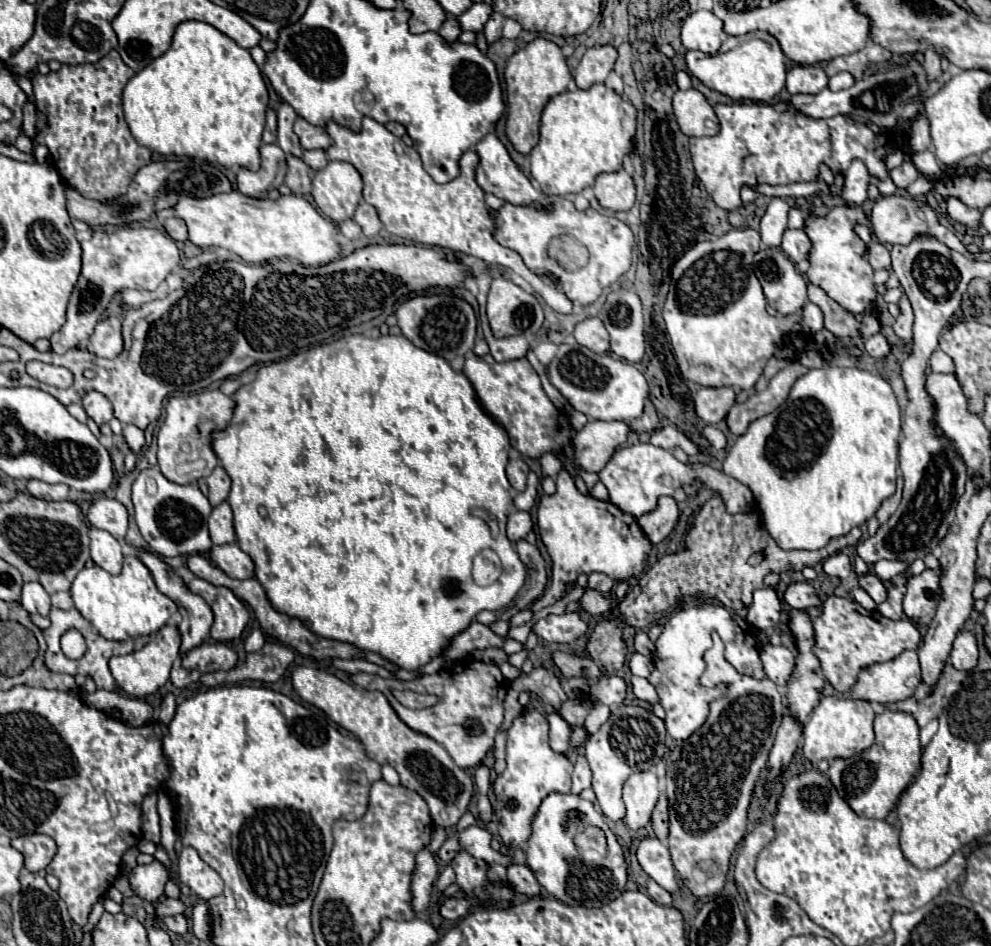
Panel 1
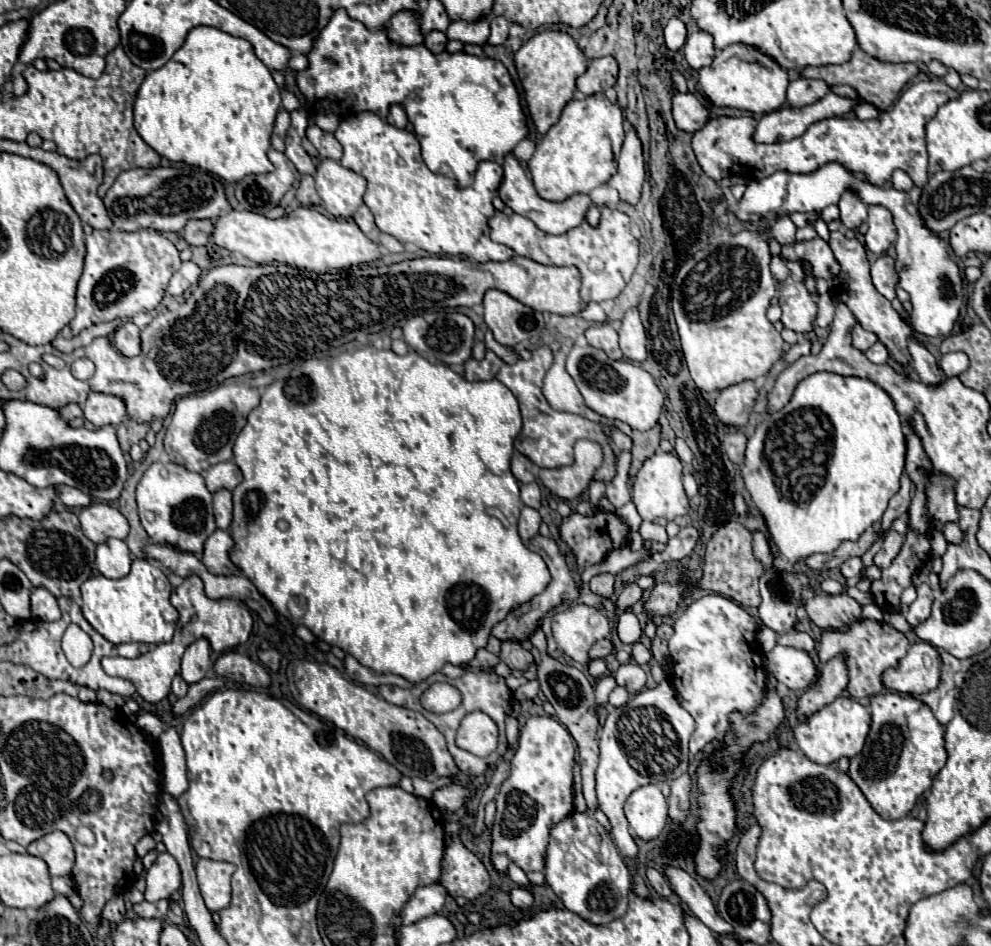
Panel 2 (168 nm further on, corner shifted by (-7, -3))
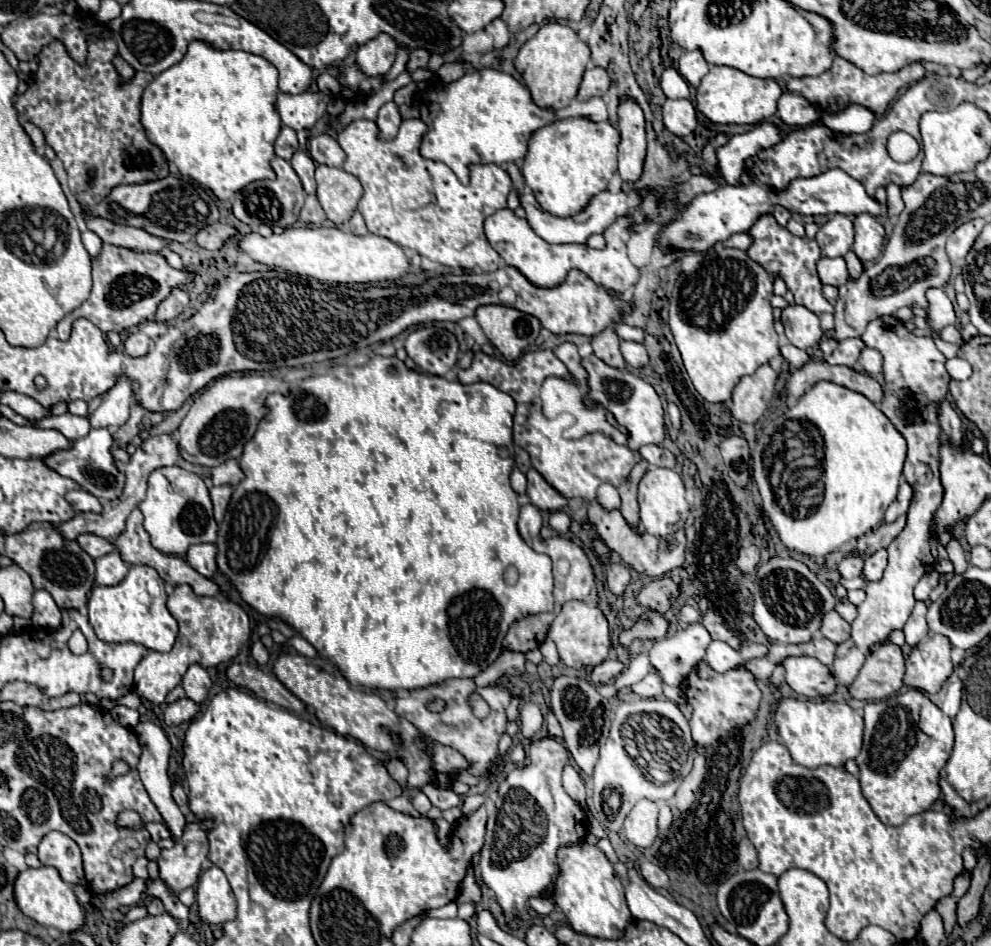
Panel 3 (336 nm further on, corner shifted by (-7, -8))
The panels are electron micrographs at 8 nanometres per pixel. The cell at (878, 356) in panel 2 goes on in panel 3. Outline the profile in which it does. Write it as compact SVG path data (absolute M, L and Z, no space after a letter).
M863 349L857 359L857 365L867 375L877 375L881 371L881 353L873 351L873 349Z

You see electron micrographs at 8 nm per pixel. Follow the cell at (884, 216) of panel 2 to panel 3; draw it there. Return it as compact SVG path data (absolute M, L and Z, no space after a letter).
M855 215L853 217L853 229L855 229L855 241L853 241L853 253L865 263L875 261L881 255L885 229L873 215Z

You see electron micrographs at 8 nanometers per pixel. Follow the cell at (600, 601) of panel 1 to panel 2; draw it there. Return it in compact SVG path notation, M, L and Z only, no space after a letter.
M629 582L629 584L621 590L619 598L615 600L615 608L621 610L621 612L625 612L627 608L631 608L631 606L641 598L641 594L643 594L643 590L641 590L635 582Z

